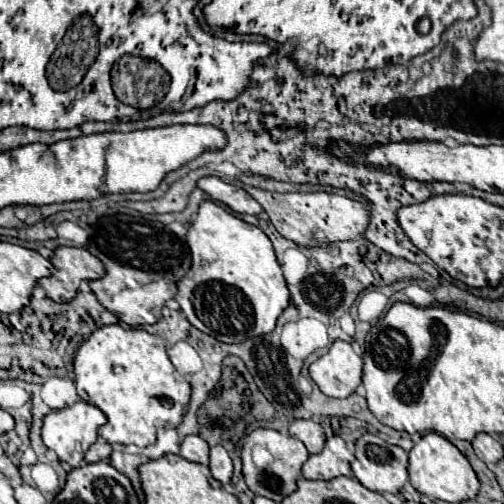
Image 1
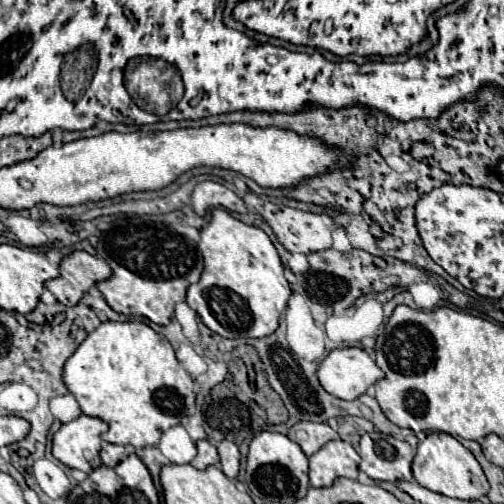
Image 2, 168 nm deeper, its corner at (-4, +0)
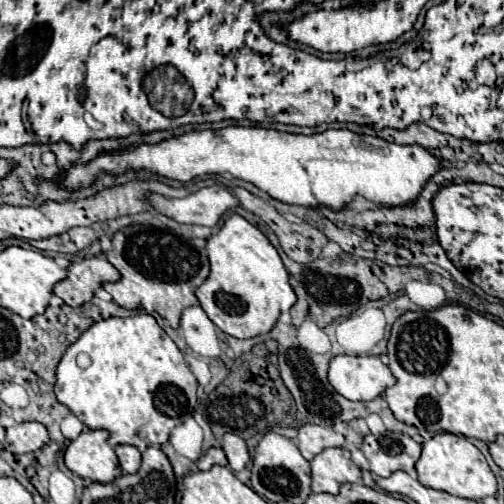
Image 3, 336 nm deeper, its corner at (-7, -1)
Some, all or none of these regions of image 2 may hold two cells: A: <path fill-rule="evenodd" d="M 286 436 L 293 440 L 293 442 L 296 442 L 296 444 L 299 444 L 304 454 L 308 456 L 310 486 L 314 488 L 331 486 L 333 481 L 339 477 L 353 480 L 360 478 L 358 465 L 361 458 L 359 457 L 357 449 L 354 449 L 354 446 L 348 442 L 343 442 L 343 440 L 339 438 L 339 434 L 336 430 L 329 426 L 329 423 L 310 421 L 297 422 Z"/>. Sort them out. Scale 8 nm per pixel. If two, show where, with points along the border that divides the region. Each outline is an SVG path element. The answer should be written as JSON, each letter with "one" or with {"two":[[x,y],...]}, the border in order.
{"A":{"two":[[339,439],[328,441],[308,457]]}}

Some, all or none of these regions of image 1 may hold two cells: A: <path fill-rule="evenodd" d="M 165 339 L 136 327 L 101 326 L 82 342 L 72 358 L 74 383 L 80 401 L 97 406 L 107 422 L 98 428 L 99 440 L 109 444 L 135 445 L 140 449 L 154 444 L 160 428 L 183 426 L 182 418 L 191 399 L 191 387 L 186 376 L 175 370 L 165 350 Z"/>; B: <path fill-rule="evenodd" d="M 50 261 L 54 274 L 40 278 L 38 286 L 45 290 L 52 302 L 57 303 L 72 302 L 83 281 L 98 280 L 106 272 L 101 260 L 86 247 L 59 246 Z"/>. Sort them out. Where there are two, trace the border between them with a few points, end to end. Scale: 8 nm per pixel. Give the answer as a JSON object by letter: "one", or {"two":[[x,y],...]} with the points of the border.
{"A":"one","B":"one"}

